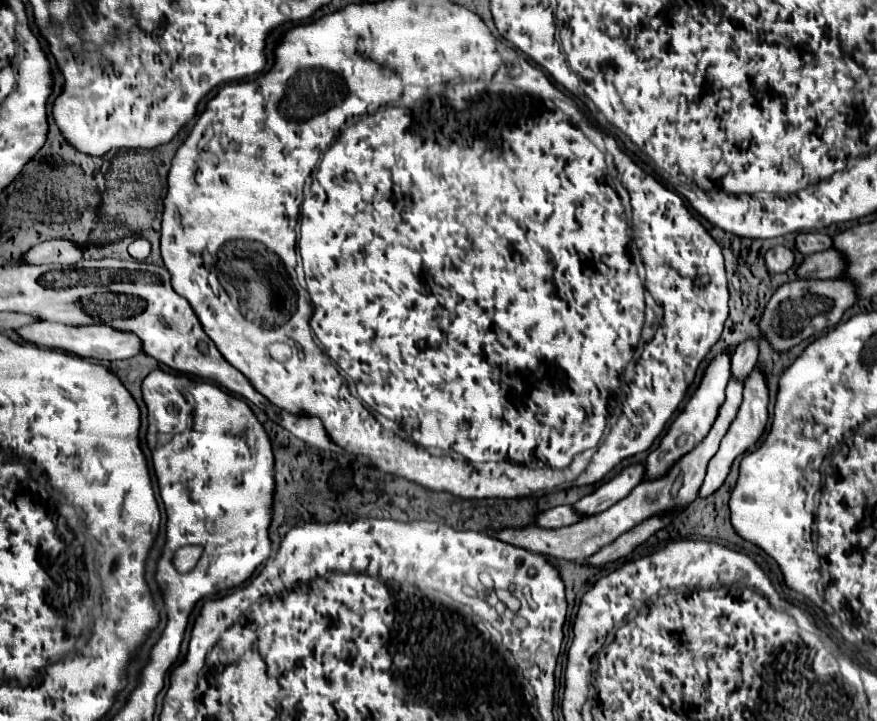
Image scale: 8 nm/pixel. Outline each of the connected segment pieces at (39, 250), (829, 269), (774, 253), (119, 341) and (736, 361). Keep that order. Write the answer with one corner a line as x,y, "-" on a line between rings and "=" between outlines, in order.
49,240
33,246
25,256
21,256
23,264
57,264
71,266
81,260
81,248
77,242
69,240
=
829,248
825,252
811,254
801,264
797,264
795,276
801,280
829,280
837,278
843,272
841,266
845,266
843,256
837,250
=
775,246
765,252
765,266
769,272
787,272
795,266
793,262
793,250
785,246
=
33,322
29,326
21,326
15,330
25,342
41,346
41,348
53,348
77,354
81,358
95,358
95,360
125,360
131,356
141,354
141,342
135,334
119,332
109,326
93,324
93,326
65,326
65,324
53,324
53,322
=
747,340
739,344
731,356
731,378
745,382
757,364
757,342

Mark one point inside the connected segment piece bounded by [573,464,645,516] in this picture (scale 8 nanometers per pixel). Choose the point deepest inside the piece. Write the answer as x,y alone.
610,493

